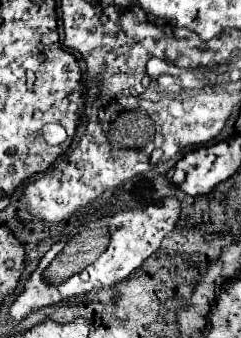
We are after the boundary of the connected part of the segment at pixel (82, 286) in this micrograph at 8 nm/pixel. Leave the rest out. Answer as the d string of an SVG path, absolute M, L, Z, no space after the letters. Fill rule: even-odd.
M167 197L163 199L161 205L149 205L147 209L131 209L129 211L118 212L113 216L104 217L97 221L97 227L107 227L110 229L109 249L87 269L83 269L81 273L69 277L67 281L59 283L59 285L49 285L43 279L43 267L35 269L33 275L29 277L29 313L47 305L55 305L59 301L67 301L71 297L89 293L93 289L101 289L101 287L111 287L119 281L123 281L125 277L129 277L151 253L155 253L159 249L161 239L175 227L177 219L181 213L181 203L175 197Z

